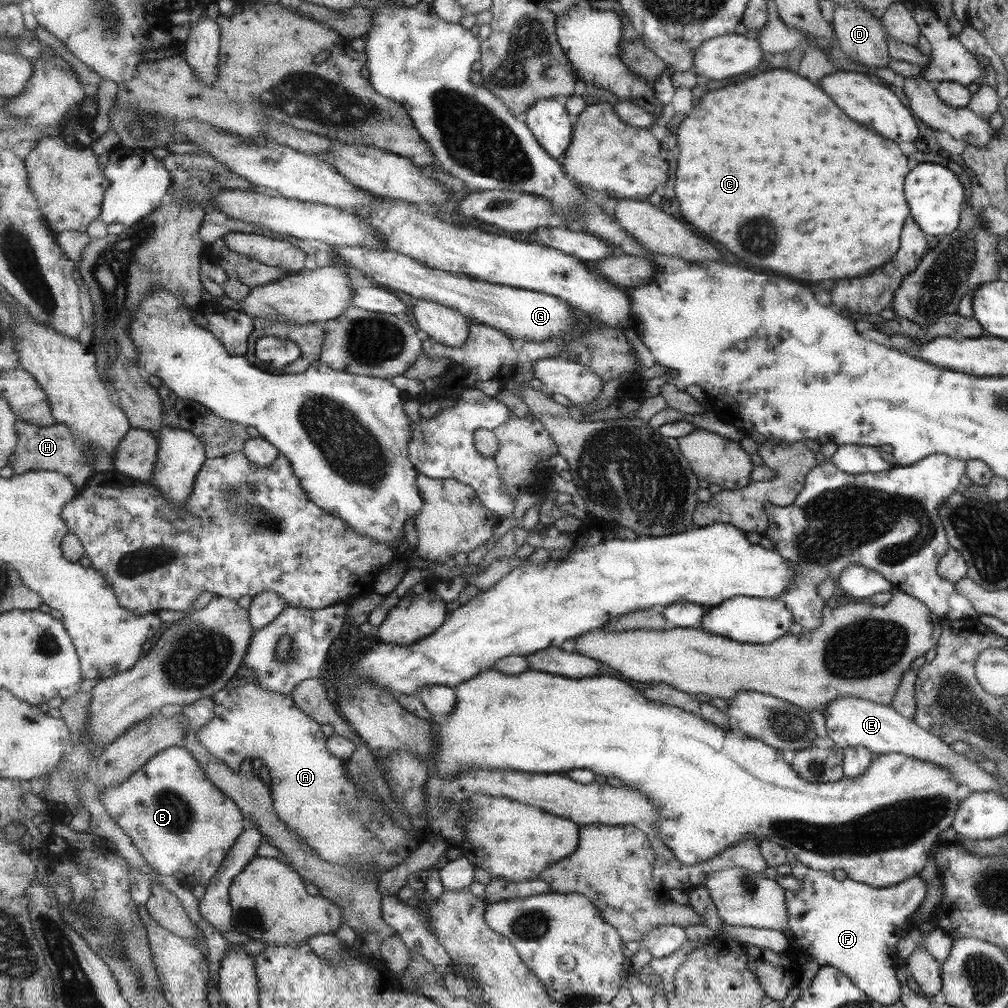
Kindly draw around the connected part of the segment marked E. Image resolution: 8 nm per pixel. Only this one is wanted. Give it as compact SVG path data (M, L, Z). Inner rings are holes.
M839 698L825 704L821 711L826 730L826 736L830 738L835 748L864 746L877 755L897 753L915 757L917 760L931 761L947 769L959 785L966 785L972 792L995 791L1001 793L998 785L994 783L995 776L979 769L975 763L967 761L961 755L953 752L949 744L939 740L934 733L916 725L902 714L891 708L890 705L875 704L861 698Z

